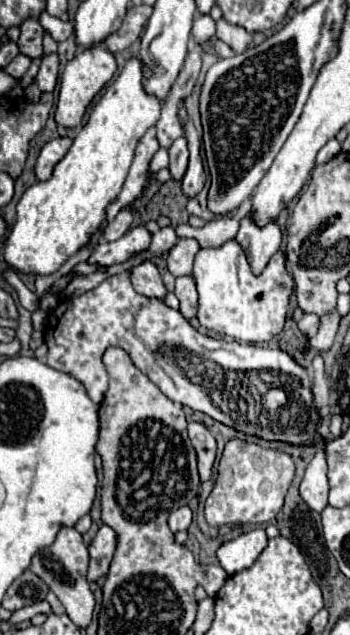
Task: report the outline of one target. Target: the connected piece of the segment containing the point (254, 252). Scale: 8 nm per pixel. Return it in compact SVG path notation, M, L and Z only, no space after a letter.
M245 216L241 220L235 240L243 248L253 274L259 276L263 272L263 268L267 266L267 262L271 260L271 256L279 250L281 230L275 222L269 222L265 228L259 228L251 222L249 216Z

